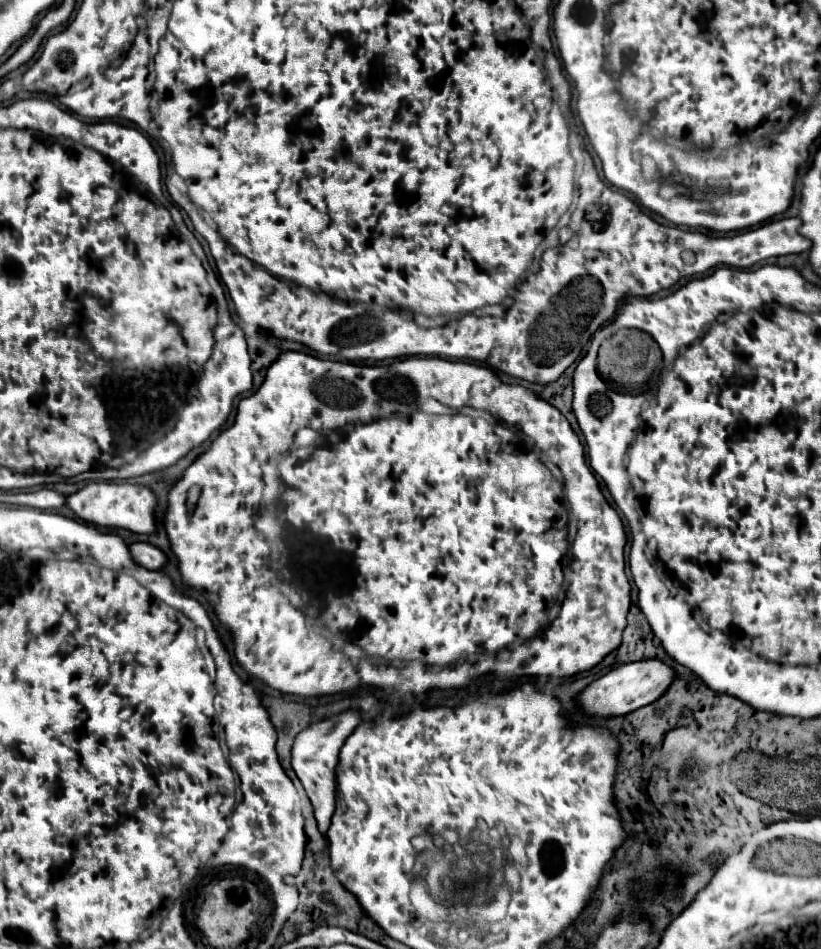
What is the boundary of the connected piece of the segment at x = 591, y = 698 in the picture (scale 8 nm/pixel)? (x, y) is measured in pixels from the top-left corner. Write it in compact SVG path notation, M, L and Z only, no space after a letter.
M661 660L623 664L623 666L613 668L609 674L601 676L599 680L591 682L579 696L579 704L583 704L589 716L601 716L601 718L623 716L641 706L655 702L659 696L663 696L663 692L667 692L667 688L673 684L675 678L677 678L677 672L671 666L663 664Z

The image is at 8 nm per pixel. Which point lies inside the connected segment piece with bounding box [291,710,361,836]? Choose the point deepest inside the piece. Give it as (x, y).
(315, 750)

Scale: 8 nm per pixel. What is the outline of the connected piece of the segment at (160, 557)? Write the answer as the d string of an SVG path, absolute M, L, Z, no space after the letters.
M135 542L131 544L131 554L137 564L141 564L147 570L161 570L167 564L167 554L155 548L153 544L147 542Z

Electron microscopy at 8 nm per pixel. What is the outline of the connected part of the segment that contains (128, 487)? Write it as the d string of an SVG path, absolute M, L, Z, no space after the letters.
M93 482L87 484L83 490L71 494L67 498L67 506L85 522L95 526L111 526L111 528L125 528L137 534L155 534L157 532L157 496L149 486L143 484L115 484L115 482Z

